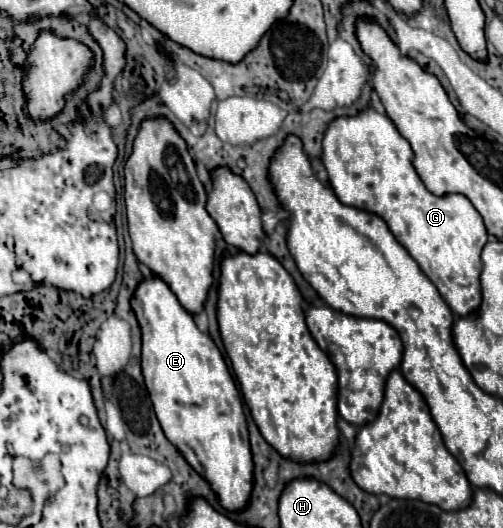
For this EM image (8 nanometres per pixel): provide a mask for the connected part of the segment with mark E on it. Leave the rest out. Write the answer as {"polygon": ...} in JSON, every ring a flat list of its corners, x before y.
{"polygon":[[144,277,130,305,142,331,142,375,168,441,210,481,222,507,242,509,250,497,252,453,240,393,222,353,212,337,196,327,192,313,180,305,162,277]]}

